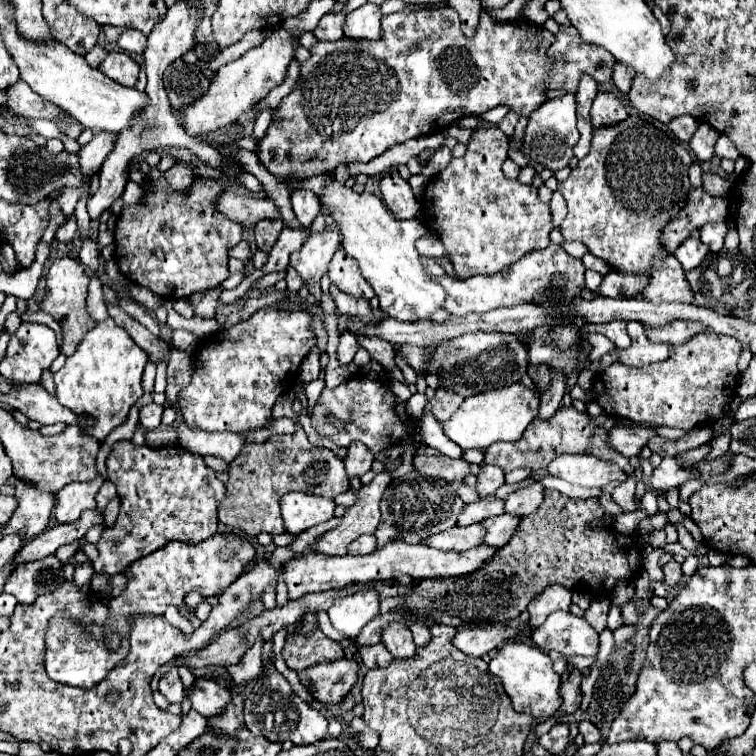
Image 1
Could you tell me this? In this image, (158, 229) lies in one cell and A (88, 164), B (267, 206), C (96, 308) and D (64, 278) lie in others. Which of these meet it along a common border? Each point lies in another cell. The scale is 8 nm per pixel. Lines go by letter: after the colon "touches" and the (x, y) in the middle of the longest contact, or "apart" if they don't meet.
A: apart
B: touches (222, 213)
C: apart
D: apart

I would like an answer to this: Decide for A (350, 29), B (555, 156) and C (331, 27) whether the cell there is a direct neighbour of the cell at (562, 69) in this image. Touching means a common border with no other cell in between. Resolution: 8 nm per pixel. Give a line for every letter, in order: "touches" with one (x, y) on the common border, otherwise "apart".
A: touches (368, 39)
B: touches (536, 108)
C: touches (331, 40)

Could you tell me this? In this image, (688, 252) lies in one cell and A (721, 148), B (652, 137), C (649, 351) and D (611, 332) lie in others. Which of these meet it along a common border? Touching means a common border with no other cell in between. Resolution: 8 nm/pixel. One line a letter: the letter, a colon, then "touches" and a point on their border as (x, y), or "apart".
A: apart
B: touches (680, 263)
C: apart
D: apart

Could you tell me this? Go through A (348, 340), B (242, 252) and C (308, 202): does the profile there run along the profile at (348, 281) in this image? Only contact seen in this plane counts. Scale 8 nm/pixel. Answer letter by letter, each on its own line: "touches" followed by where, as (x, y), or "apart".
A: apart
B: apart
C: apart

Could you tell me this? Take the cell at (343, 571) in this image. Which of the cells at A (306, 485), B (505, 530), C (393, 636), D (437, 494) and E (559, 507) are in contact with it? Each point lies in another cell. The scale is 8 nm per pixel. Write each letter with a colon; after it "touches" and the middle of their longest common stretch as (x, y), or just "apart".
A: apart
B: touches (490, 545)
C: apart
D: touches (398, 540)
E: touches (465, 575)

